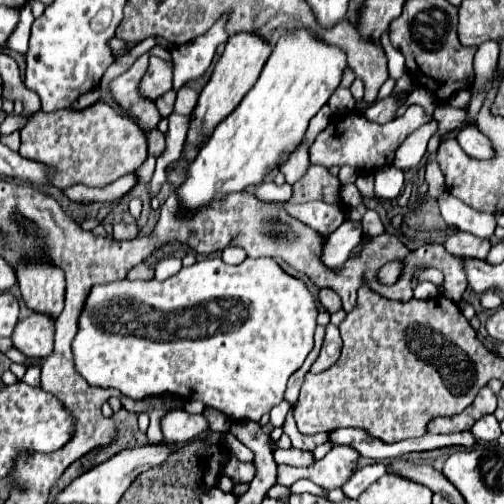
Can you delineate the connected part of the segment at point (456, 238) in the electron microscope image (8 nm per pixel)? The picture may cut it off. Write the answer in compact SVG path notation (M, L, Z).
M455 233L451 235L445 243L443 243L445 251L449 251L451 255L455 257L465 257L465 259L473 259L473 257L479 257L479 259L485 259L489 249L491 249L491 243L487 239L479 239L471 233Z

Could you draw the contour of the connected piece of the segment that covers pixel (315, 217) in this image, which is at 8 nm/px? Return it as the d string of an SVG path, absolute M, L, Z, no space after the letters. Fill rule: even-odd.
M309 201L303 205L285 205L285 211L297 221L309 225L321 237L329 237L343 221L345 209L339 205L329 205L325 201Z

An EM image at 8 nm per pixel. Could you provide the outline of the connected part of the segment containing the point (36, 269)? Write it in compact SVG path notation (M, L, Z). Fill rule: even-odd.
M31 261L19 267L17 283L29 309L49 315L53 321L61 315L65 295L65 279L61 269L47 265L45 261Z

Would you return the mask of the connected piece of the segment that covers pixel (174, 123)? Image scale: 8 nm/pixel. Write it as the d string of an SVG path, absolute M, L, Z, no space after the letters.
M172 113L168 117L168 131L165 136L166 149L156 161L154 174L150 183L150 199L155 197L166 181L166 168L177 162L186 139L189 117Z

